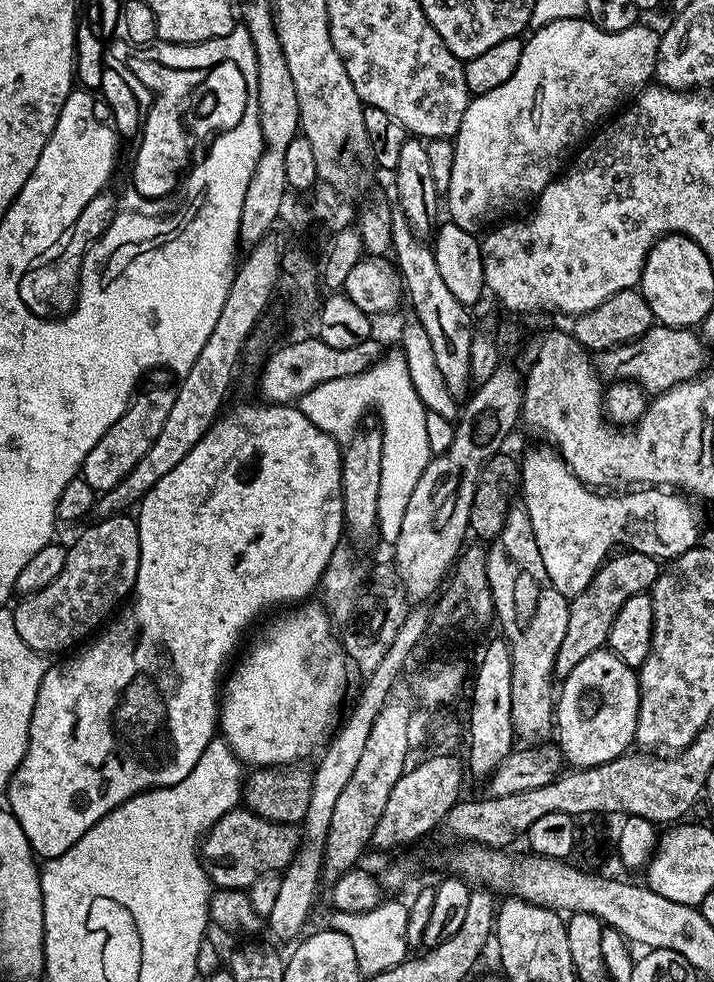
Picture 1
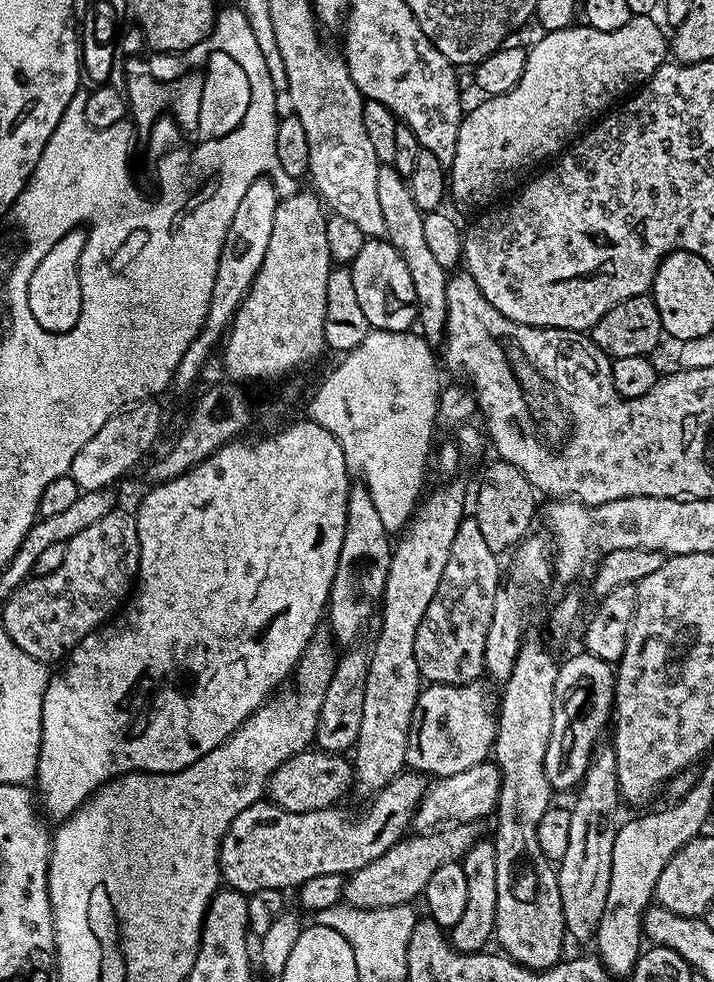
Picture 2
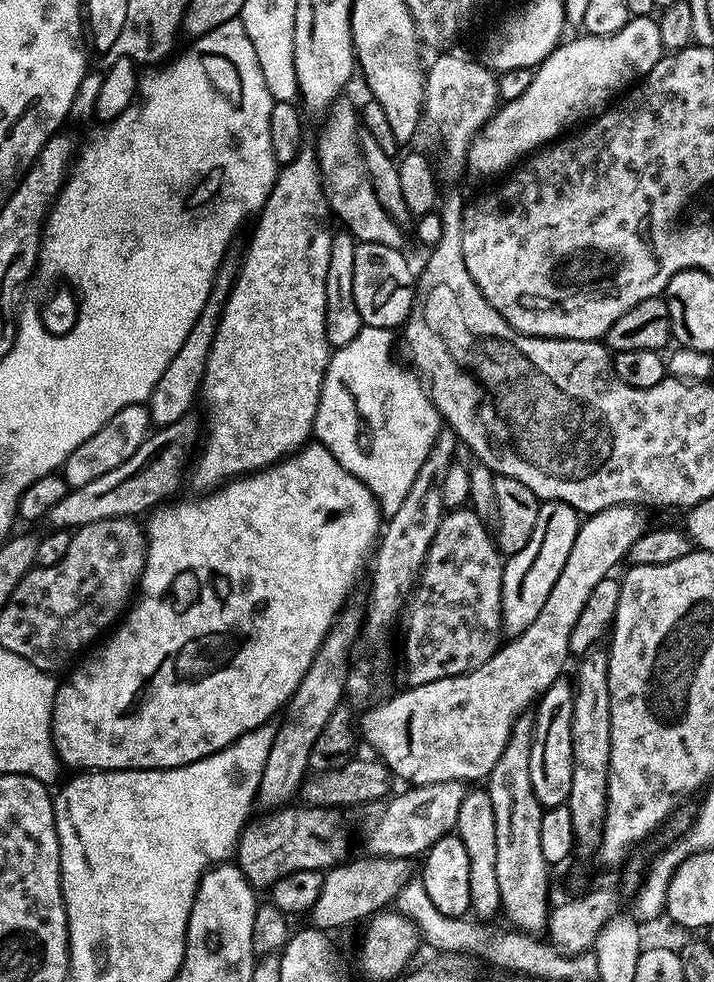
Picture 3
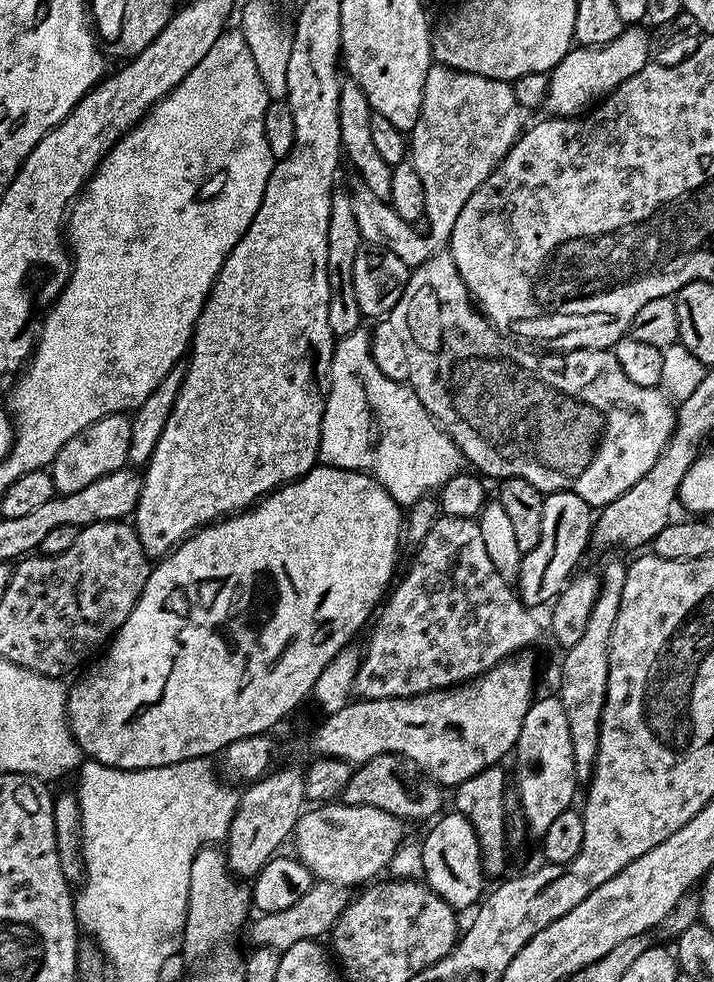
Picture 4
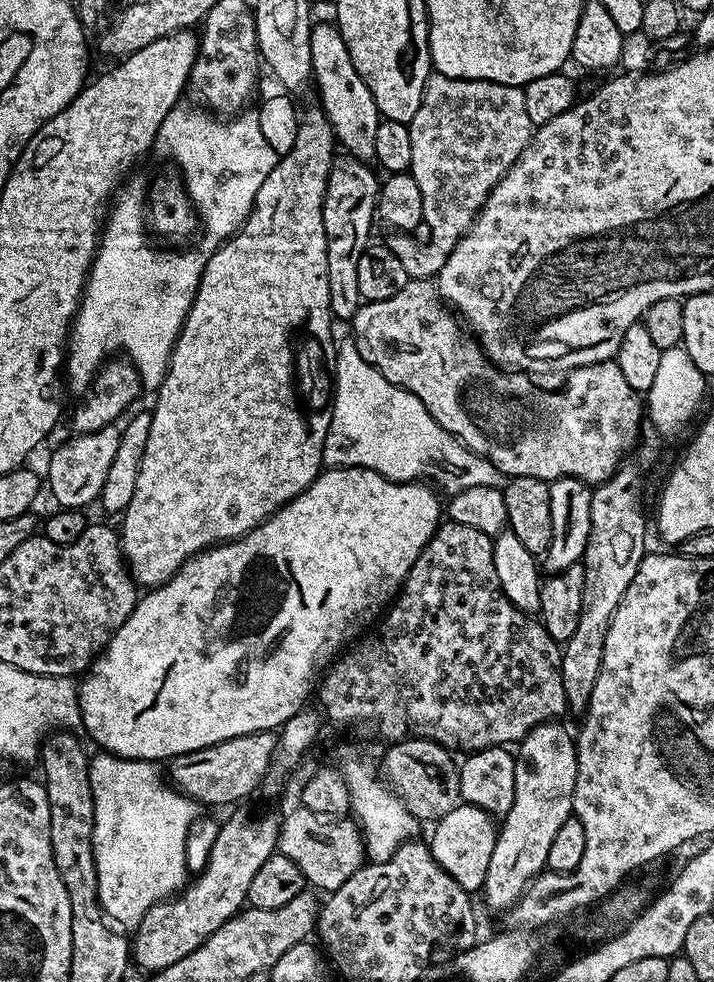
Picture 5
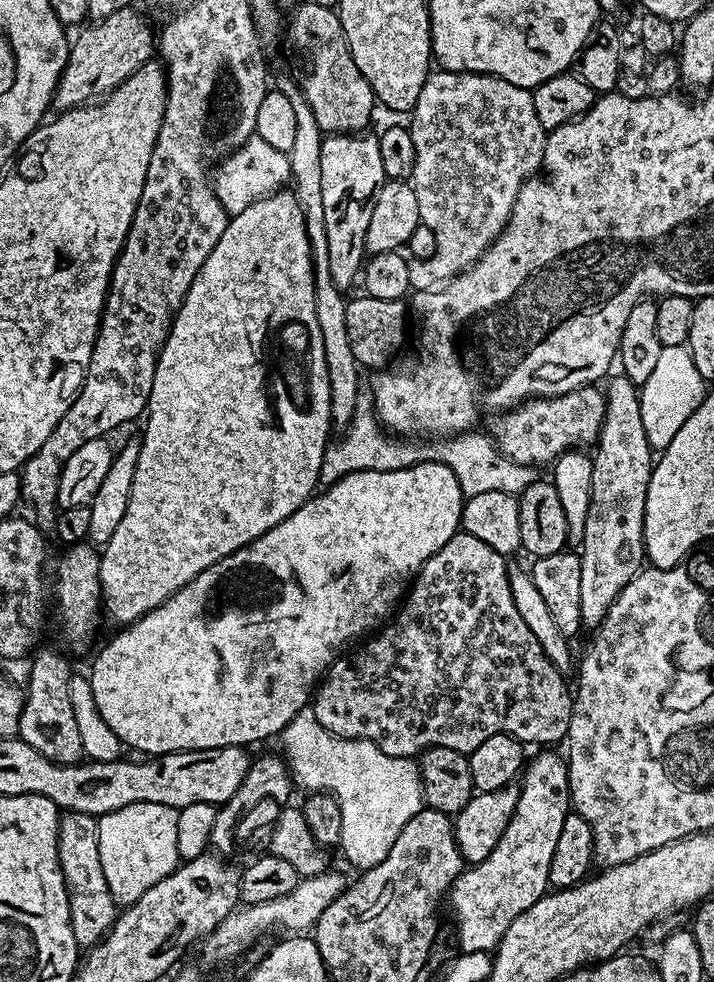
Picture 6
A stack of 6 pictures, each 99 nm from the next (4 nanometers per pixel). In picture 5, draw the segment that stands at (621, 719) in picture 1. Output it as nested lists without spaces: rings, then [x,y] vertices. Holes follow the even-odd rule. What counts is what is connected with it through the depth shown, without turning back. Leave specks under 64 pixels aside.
[[[549,722],[539,724],[524,740],[519,741],[514,755],[514,806],[502,817],[496,833],[494,854],[490,858],[490,870],[486,874],[486,882],[482,889],[482,897],[492,908],[511,909],[512,905],[524,895],[529,884],[545,871],[550,854],[550,846],[554,842],[554,834],[558,834],[562,822],[573,815],[572,795],[578,762],[576,761],[576,742],[573,733],[563,728],[563,723]]]

